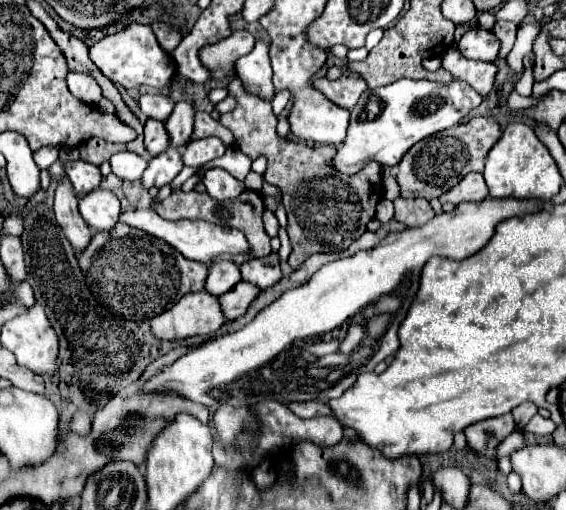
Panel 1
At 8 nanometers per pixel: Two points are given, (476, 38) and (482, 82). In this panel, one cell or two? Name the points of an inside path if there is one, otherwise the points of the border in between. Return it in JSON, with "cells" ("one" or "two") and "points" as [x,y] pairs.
{"cells":"two","points":[[457,49],[467,59],[495,62]]}

